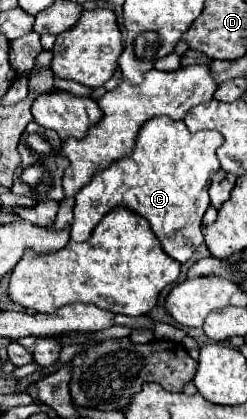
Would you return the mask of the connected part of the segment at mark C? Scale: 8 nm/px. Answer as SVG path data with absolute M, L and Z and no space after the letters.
M152 117L140 127L132 153L96 171L92 181L76 195L74 223L70 227L72 241L86 241L110 209L124 205L148 219L162 249L172 259L180 263L188 261L194 249L204 243L202 217L210 207L208 187L214 173L220 169L216 149L222 143L224 137L216 131L190 133L184 121Z

